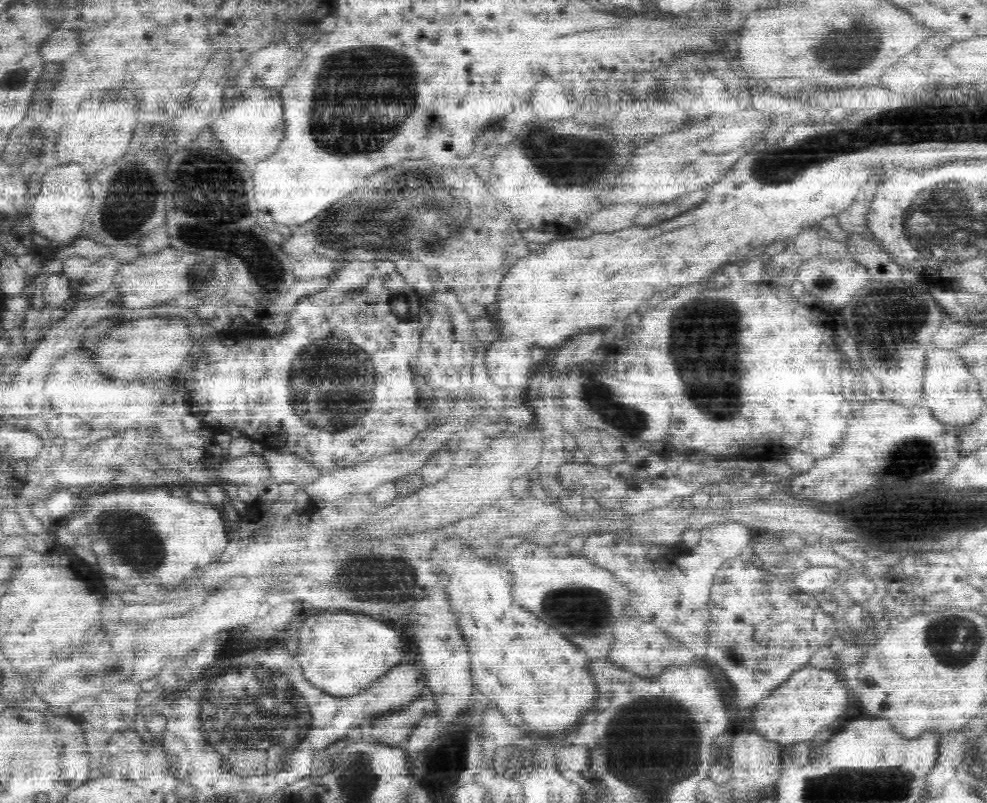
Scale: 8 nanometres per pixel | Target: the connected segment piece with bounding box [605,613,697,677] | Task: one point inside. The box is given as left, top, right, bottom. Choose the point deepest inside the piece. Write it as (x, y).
(642, 647)

